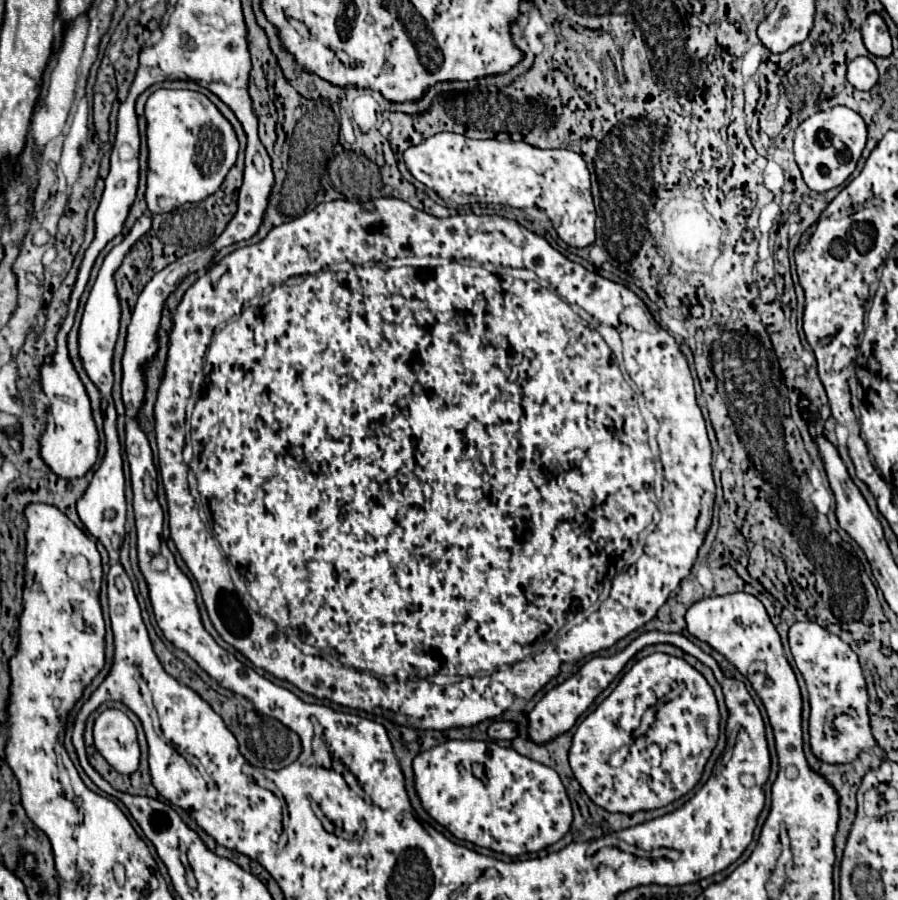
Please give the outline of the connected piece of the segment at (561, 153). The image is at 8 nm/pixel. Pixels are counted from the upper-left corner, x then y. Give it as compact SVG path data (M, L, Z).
M439 132L417 146L409 146L403 152L403 160L409 172L433 188L441 198L452 207L466 204L505 204L511 208L539 208L543 210L559 238L573 248L585 248L595 240L595 206L591 198L591 182L585 160L571 150L541 150L525 142L501 142L501 140L471 140L463 134Z

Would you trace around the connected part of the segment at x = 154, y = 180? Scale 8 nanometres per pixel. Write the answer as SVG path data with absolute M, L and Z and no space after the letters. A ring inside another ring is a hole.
M158 89L145 104L147 116L147 208L151 214L167 212L163 202L171 202L169 210L187 202L201 202L219 190L229 168L237 160L239 142L229 120L211 106L207 96L183 89Z

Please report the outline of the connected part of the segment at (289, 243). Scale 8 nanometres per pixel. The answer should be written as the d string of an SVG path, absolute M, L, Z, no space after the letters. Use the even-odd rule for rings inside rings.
M377 198L377 200L369 200L369 202L347 202L347 200L333 200L333 202L323 202L323 204L319 204L319 206L317 206L317 208L315 208L315 210L311 210L311 212L307 212L307 214L303 214L303 216L299 216L299 218L295 218L295 220L291 220L291 222L285 222L285 224L283 224L283 226L277 226L277 228L275 228L275 230L271 230L271 232L269 232L269 234L267 234L267 238L265 238L265 240L261 240L261 242L259 242L259 244L251 244L251 246L243 246L243 248L239 248L239 250L235 250L235 252L231 252L231 254L229 254L229 270L227 270L227 272L225 272L225 274L223 274L223 276L221 276L221 278L219 278L219 282L217 282L217 284L209 284L209 274L205 274L205 276L201 276L201 278L199 278L199 280L197 280L197 282L195 282L195 284L193 284L193 286L191 286L191 288L189 288L189 290L187 290L187 292L185 292L185 296L183 296L183 300L181 300L181 304L179 304L179 306L177 306L177 312L175 312L175 318L173 318L173 322L175 322L175 324L173 324L173 330L171 330L171 336L169 336L169 354L167 354L167 364L165 364L165 376L163 376L163 380L161 380L161 386L159 386L159 394L157 394L157 402L155 402L155 432L157 432L157 446L159 446L159 470L161 470L161 478L163 478L163 484L165 484L165 492L167 492L167 504L169 504L169 524L171 524L171 538L173 538L173 542L175 542L175 546L177 546L177 550L179 550L179 554L181 554L181 556L183 556L183 560L185 560L185 564L187 564L187 566L189 566L189 570L191 570L191 574L193 574L193 576L195 576L195 580L197 580L197 584L199 584L199 590L201 590L201 596L203 596L203 602L205 602L205 606L207 606L207 612L209 612L209 618L211 618L211 622L213 622L213 626L215 626L215 630L217 630L217 632L219 632L219 634L221 634L221 638L223 638L223 640L225 640L225 642L229 642L229 644L231 644L231 646L235 646L235 648L237 648L237 650L239 650L239 652L241 652L241 654L243 654L243 656L247 656L247 658L249 658L249 660L251 660L251 662L253 662L253 664L255 664L255 666L257 666L257 668L263 668L263 670L267 670L267 672L271 672L271 674L273 674L273 676L277 676L277 678L281 678L281 680L287 680L287 682L291 682L291 684L293 684L293 686L297 686L297 688L299 688L299 690L301 690L301 692L307 692L307 694L311 694L311 696L317 696L317 698L327 698L327 700L331 700L331 702L335 702L335 704L341 704L341 706L347 706L347 708L355 708L355 710L363 710L363 712L367 712L367 714L373 714L373 716L381 716L381 718L387 718L387 720L391 720L391 722L397 722L397 724L403 724L403 726L409 726L409 728L419 728L419 730L427 730L427 728L429 728L429 730L447 730L447 728L459 728L459 726L475 726L475 724L479 724L479 722L483 722L483 720L493 720L493 718L499 718L499 716L501 716L501 714L503 714L503 712L505 712L505 710L507 710L507 708L509 708L509 706L511 706L511 704L513 704L513 702L515 702L515 698L525 698L525 700L529 700L529 698L533 698L533 696L535 696L535 694L537 694L537 692L539 692L539 690L541 690L541 688L543 688L543 686L545 686L545 684L547 684L547 682L549 682L549 680L551 680L551 678L555 678L555 676L557 676L557 674L559 674L559 670L561 670L561 664L569 664L569 662L577 662L577 660L581 660L581 658L585 658L585 656L589 656L589 654L595 654L595 652L599 652L599 650L605 650L605 648L609 648L609 646L613 646L613 644L615 644L615 642L617 642L617 640L621 640L621 638L623 638L623 636L627 636L627 634L629 634L629 632L633 632L633 630L637 630L637 628L641 628L641 626L643 626L643 624L647 624L647 622L649 622L649 620L653 620L653 618L655 618L655 614L657 614L657 610L659 610L659 608L661 608L661 606L663 606L663 604L665 604L665 600L667 600L667 598L669 598L669 594L671 594L671 592L673 592L673 590L675 590L675 588L677 588L677 586L679 586L679 582L681 582L681 580L683 580L683 578L685 578L685 576L687 576L687 574L689 574L689 572L691 572L691 566L693 566L693 562L695 562L695 558L697 558L697 550L699 550L699 546L701 546L701 544L703 544L703 538L705 538L705 536L703 536L703 534L699 534L699 532L697 532L697 528L695 528L695 524L697 524L697 516L698 516L698 518L709 518L709 519L710 519L710 521L711 521L711 520L712 520L712 515L713 515L713 507L714 507L714 501L715 501L715 493L716 493L716 485L715 485L715 482L714 482L714 479L713 479L713 472L711 472L711 444L710 444L710 441L709 441L709 438L707 438L707 430L705 430L705 420L703 420L703 414L701 414L701 410L699 410L699 406L697 406L697 402L695 402L695 390L693 390L693 378L691 378L691 374L689 374L689 366L687 366L687 360L685 360L685 356L683 356L683 354L681 354L681 350L679 350L679 346L677 346L677 344L675 344L675 340L673 340L673 338L671 338L671 334L669 334L669 332L665 332L665 330L663 330L663 328L661 328L661 326L655 326L655 330L635 330L635 328L633 328L633 326L627 326L627 324L621 324L621 320L619 320L619 316L621 316L621 312L623 312L623 310L625 310L625 308L629 308L629 306L643 306L643 302L641 302L641 300L639 300L639 298L637 298L637 296L635 296L635 294L633 294L633 292L631 292L631 290L629 290L629 288L625 288L625 286L623 286L623 284L615 284L615 282L611 282L611 280L605 280L605 278L601 278L601 276L597 276L597 274L593 274L593 272L589 272L589 270L585 270L585 268L583 268L583 266L579 266L579 264L575 264L575 262L571 262L571 260L567 260L567 258L565 258L565 256L563 256L563 254L561 254L561 252L557 252L557 250L555 250L555 248L551 248L551 246L549 246L549 242L547 242L547 240L545 240L545 238L541 238L541 236L537 236L537 234L533 234L533 232L529 232L529 230L525 230L525 238L527 238L527 244L525 244L525 246L521 246L521 248L519 248L519 246L515 246L515 244L511 244L511 242L509 242L509 238L507 238L507 236L505 236L505 234L503 234L503 232L499 232L499 230L493 230L493 232L489 232L489 230L487 230L487 226L485 226L485 222L483 222L483 216L475 216L475 214L465 214L465 216L461 216L461 214L455 214L455 216L449 216L449 218L435 218L435 216L431 216L431 214L427 214L427 212L423 212L423 210L417 210L417 208L413 208L413 206L409 206L409 204L407 204L407 202L403 202L403 200L397 200L397 198ZM411 256L415 256L415 258L435 258L435 260L437 260L437 258L439 258L439 260L437 260L437 262L435 262L435 264L437 264L437 266L435 266L435 268L405 268L405 266L399 266L399 268L395 268L395 266L389 266L389 264L387 264L387 262L389 262L389 260L397 260L397 258L411 258ZM614 347L622 347L622 353L621 353L621 354L620 354L620 352L619 352L619 353L618 353L618 352L617 352L617 356L616 356L616 354L615 354L615 355L614 355ZM203 356L205 356L205 358L207 358L207 366L205 366L205 370L207 370L207 374L205 374L205 386L203 386L203 390L201 390L201 392L199 392L199 396L197 396L197 402L195 402L195 410L193 410L193 418L191 418L191 438L193 438L193 445L192 445L192 442L191 442L191 439L190 439L190 438L189 438L189 436L190 436L190 432L188 432L188 433L187 433L187 434L186 434L186 435L187 435L187 438L186 438L186 445L185 445L185 408L187 408L187 402L189 402L189 396L191 396L191 382L193 382L193 378L195 378L195 374L197 374L197 372L199 372L199 370L201 370L201 368L197 368L197 366L199 366L199 364L203 364ZM189 469L190 469L190 470L192 470L192 471L193 471L193 472L194 472L194 473L195 473L195 476L197 476L197 484L199 484L199 492L198 492L198 490L197 490L197 485L196 485L196 481L193 481L193 482L191 482L191 481L190 481L190 482L189 482L189 484L188 484L188 480L187 480L187 475L188 475L188 470L189 470ZM653 482L663 482L663 496L661 496L661 500L659 500L659 512L661 512L661 516L660 516L660 513L658 513L658 512L657 512L657 513L654 513L654 515L653 515L653 512L656 512L656 511L657 511L657 510L658 510L658 499L657 499L657 497L656 497L656 495L655 495L655 492L653 492ZM589 508L591 508L591 512L593 512L593 508L595 508L595 512L597 512L597 514L601 514L601 518L603 518L603 520L599 520L599 522L593 522L593 526L591 526L591 522L587 522L587 512L589 512ZM205 525L206 525L206 526L207 526L207 528L208 528L208 529L209 529L209 530L211 530L211 531L212 531L212 534L213 534L213 536L215 536L215 540L216 540L216 541L217 541L217 543L218 543L218 544L219 544L219 546L220 546L220 548L221 548L221 550L222 550L222 552L219 552L219 548L217 548L217 546L215 546L215 540L213 540L213 536L211 536L211 534L209 534L209 532L207 532L207 528L205 528ZM227 560L229 560L229 562L230 562L230 563L231 563L231 564L232 564L232 565L233 565L233 566L234 566L234 567L232 567L232 571L233 571L233 568L234 568L234 569L236 569L236 570L237 570L237 571L238 571L238 573L239 573L239 575L241 575L241 576L243 576L243 578L245 578L245 584L247 584L247 590L249 590L249 594L251 594L251 596L253 596L253 598L255 598L255 600L257 600L257 603L258 603L258 605L259 605L259 608L261 608L261 612L263 612L263 614L265 614L265 616L263 616L263 614L261 614L261 612L255 612L255 610L251 610L251 614L249 614L249 610L247 610L247 606L243 606L243 600L241 600L241 598L239 598L239 596L237 596L237 592L235 592L235 586L233 586L233 582L231 582L231 576L229 576L229 564L227 564ZM607 578L611 578L611 580L613 580L613 586L611 586L611 594L609 594L609 598L607 598L607 600L605 600L605 602L603 602L603 604L601 604L601 606L599 606L599 610L597 610L597 612L593 612L593 614L591 614L591 616L589 616L589 614L583 614L583 612L585 612L585 610L591 610L591 606L595 606L595 602L597 602L597 600L599 600L599 594L601 594L601 590L603 590L603 580L607 580ZM287 632L291 632L291 634L299 634L299 636L301 636L301 638L303 638L303 640L305 640L305 636L307 636L307 634L312 634L312 635L313 635L313 636L315 636L315 648L319 648L319 650L321 650L321 652L323 652L323 654L319 654L319 656L307 656L307 654L303 654L303 652L301 652L301 650L299 650L299 648L297 648L297 646L295 646L295 644L293 644L293 642L289 642L289 638L287 638ZM435 674L443 674L443 676L459 676L459 678L461 678L461 680L459 680L459 682L463 682L463 684L459 684L459 682L453 682L453 684L435 684L435 682L431 682L431 680L429 680L429 676L435 676ZM381 676L395 676L395 678L397 678L397 680L395 680L395 682L385 682L385 680L381 680Z

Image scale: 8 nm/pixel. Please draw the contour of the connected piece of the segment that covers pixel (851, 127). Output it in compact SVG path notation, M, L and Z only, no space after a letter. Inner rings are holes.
M833 106L831 110L817 112L809 116L805 122L799 124L795 130L795 160L803 174L805 184L815 192L827 192L839 184L843 184L855 170L859 156L865 148L867 126L863 118L847 108L847 106ZM819 166L827 166L829 174L821 174Z

